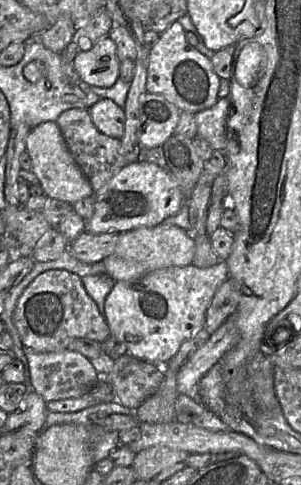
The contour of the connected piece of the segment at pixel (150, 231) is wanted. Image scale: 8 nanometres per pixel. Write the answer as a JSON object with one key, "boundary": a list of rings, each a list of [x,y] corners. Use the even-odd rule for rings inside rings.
{"boundary":[[[159,224],[121,232],[114,252],[103,263],[105,273],[115,282],[131,282],[146,274],[167,267],[182,267],[192,264],[195,255],[195,237],[175,225]]]}

